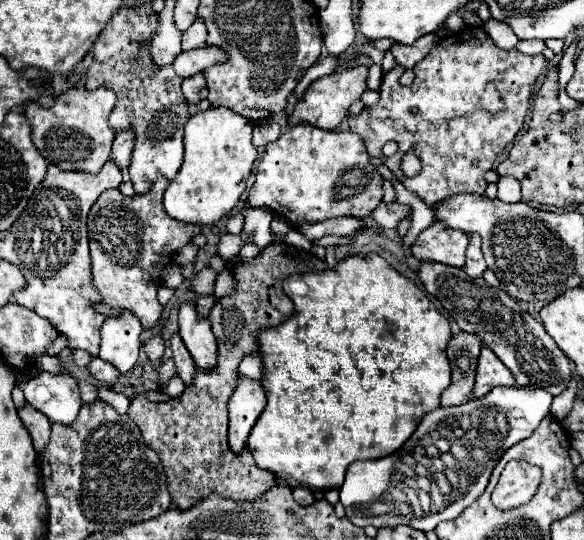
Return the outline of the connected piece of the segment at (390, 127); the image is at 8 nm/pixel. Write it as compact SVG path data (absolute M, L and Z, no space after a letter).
M464 28L460 32L450 34L448 38L442 38L412 70L416 74L414 82L410 86L400 86L400 76L406 68L396 64L390 72L382 78L380 88L380 100L376 106L364 108L358 116L348 118L348 126L352 132L360 134L368 154L374 158L382 156L382 148L386 142L394 140L398 144L398 152L390 158L386 158L386 166L394 172L394 176L402 182L402 156L412 150L420 162L422 172L414 178L404 178L404 188L418 194L428 206L434 206L436 202L442 202L454 194L484 194L488 182L484 180L484 174L492 168L498 154L514 140L514 136L520 132L524 124L524 116L530 106L532 86L536 84L536 78L546 68L546 60L542 54L526 56L518 50L502 50L498 48L492 38L484 32L484 28Z

